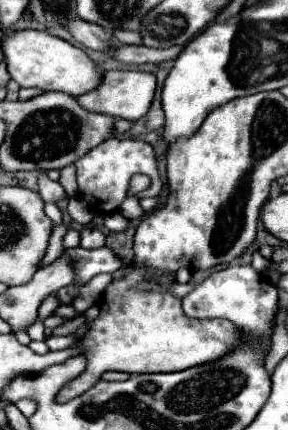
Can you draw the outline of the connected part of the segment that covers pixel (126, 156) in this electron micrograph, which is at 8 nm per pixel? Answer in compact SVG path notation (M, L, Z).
M107 139L99 147L91 149L87 155L83 155L79 161L75 161L77 167L77 183L79 183L79 195L89 203L89 207L97 213L113 213L123 203L129 179L137 173L145 173L151 177L151 187L143 193L139 193L139 199L143 197L157 197L163 189L163 181L157 169L155 151L149 143L137 141L137 139Z

